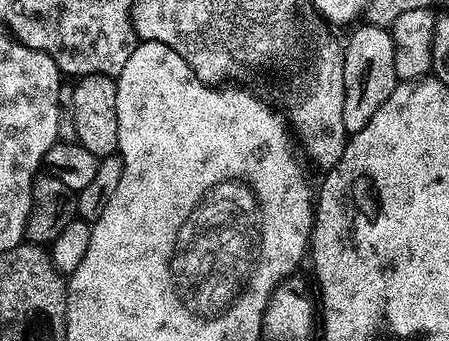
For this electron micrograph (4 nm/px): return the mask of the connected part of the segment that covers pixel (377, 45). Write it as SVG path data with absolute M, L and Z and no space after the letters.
M361 23L361 28L356 28L349 38L348 44L343 45L344 50L344 101L342 102L342 122L345 133L351 134L362 130L370 118L374 118L378 106L390 98L390 94L396 89L398 83L394 70L394 42L388 28L379 28L376 24Z

